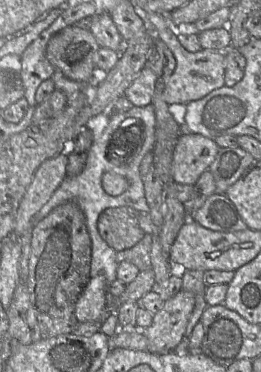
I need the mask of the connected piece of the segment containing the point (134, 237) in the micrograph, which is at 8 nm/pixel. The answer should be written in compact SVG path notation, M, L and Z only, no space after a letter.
M131 207L107 208L98 217L98 232L116 252L129 249L145 236L139 226L139 216L140 212Z

